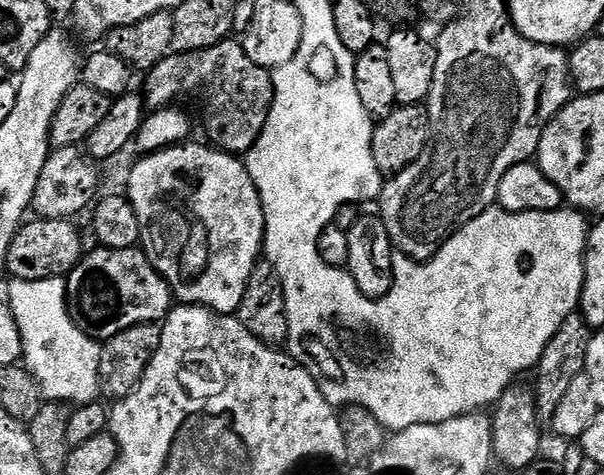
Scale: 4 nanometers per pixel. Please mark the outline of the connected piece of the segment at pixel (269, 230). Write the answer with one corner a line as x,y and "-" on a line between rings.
300,43
294,58
281,65
279,69
273,70
274,102
270,108
264,131
260,135
260,139
256,139
256,143
250,148
248,160
245,162
246,170
250,172
251,179
256,183
258,194
264,203
268,203
265,204
264,253
269,264
274,266
278,278
282,281
282,293
286,296
286,318
290,324
288,345
291,347
289,346
289,348
291,350
302,348
303,355
301,354
301,356
308,362
309,368
318,380
318,389
330,400
331,405
335,407
352,405
364,407
368,411
372,411
372,415
376,415
378,422
390,431
407,429
413,425
440,423
448,419
463,417
469,413
489,410
497,404
505,390
517,380
516,375
537,366
542,360
548,343
558,334
567,318
573,316
573,313
579,308
583,283
586,279
588,224
586,225
585,219
587,220
587,218
581,212
570,207
556,209
552,213
507,213
501,207
491,207
476,219
468,222
462,229
457,230
453,239
447,241
446,246
437,255
430,258
428,263
409,259
395,260
394,285
386,297
381,300
363,297
349,272
345,268
329,266
326,258
318,250
321,233
335,220
333,217
345,205
354,205
357,201
377,202
382,196
384,174
374,158
376,121
370,116
364,103
360,103
360,91
356,91
355,60
355,54
350,53
348,47
344,47
344,43
338,45
304,45
304,43

